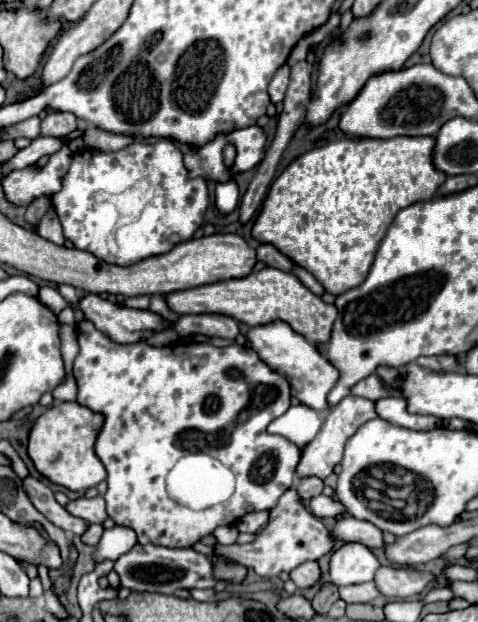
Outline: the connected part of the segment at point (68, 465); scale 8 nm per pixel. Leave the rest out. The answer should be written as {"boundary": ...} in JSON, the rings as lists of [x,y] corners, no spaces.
{"boundary":[[[56,402],[54,406],[50,406],[32,426],[30,430],[30,442],[28,442],[28,456],[32,458],[32,462],[36,464],[36,470],[46,476],[48,480],[52,480],[54,484],[60,484],[68,490],[88,490],[98,486],[102,480],[106,480],[106,468],[100,462],[100,458],[94,452],[94,442],[98,432],[102,430],[104,424],[104,416],[98,412],[88,410],[86,406],[80,406],[78,402]]]}

